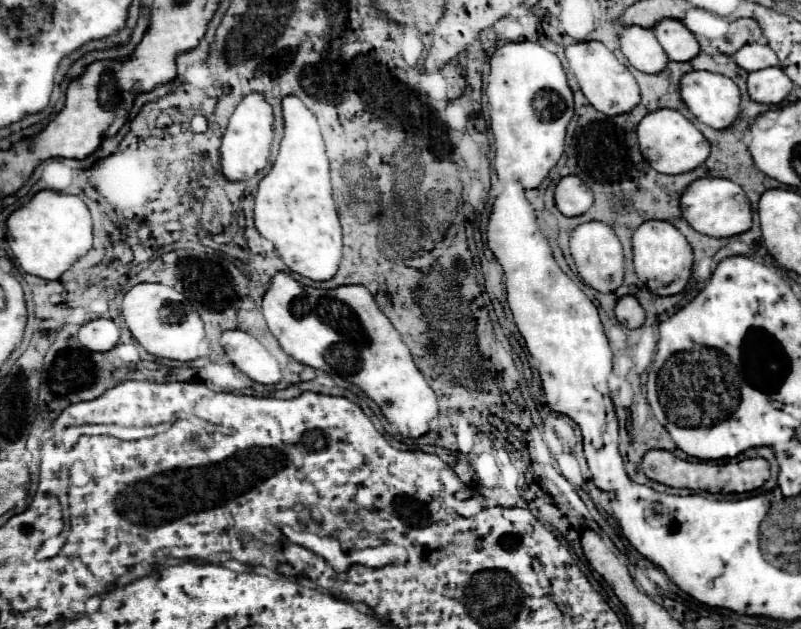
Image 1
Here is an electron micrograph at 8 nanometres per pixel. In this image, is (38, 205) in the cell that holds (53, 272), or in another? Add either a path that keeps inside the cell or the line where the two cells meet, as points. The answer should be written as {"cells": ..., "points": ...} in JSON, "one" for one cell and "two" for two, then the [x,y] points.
{"cells":"one","points":[[55,236]]}

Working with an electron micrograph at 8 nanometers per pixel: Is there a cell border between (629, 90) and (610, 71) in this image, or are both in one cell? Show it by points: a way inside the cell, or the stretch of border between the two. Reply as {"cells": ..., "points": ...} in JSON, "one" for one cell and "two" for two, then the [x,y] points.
{"cells":"one","points":[[619,80]]}

